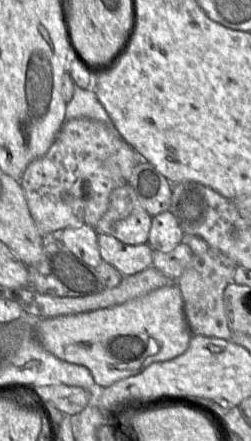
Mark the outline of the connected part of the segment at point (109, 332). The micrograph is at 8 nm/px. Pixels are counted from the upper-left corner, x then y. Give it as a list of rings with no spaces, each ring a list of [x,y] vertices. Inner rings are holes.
[[[177,280],[175,284],[156,289],[114,307],[44,318],[37,327],[37,339],[47,351],[63,361],[87,367],[100,387],[109,387],[121,379],[134,376],[154,362],[180,356],[187,350],[191,337]]]

